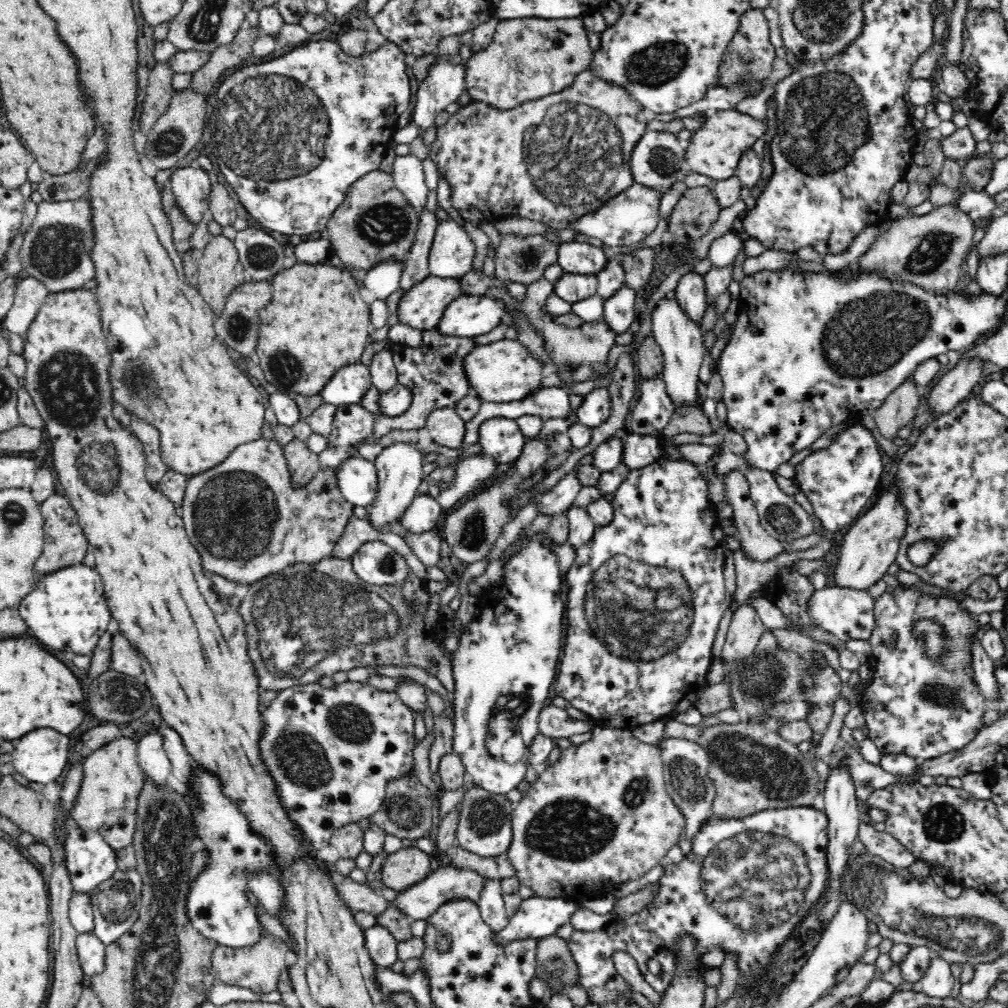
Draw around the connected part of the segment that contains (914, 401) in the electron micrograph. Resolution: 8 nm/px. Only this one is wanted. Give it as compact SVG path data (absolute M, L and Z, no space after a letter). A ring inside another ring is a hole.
M908 378L892 392L880 408L871 412L880 434L886 439L898 437L898 431L911 425L920 403L919 390L912 378Z

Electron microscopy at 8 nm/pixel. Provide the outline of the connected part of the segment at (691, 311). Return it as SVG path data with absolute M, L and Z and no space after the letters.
M689 271L681 276L675 288L675 297L690 319L700 325L707 308L706 283L703 275Z

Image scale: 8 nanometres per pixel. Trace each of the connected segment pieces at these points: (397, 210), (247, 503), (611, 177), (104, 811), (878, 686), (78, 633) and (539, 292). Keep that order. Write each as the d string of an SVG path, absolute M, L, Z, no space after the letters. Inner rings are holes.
M378 169L357 178L350 186L343 203L325 226L325 235L342 262L367 271L378 263L406 257L414 244L418 222L417 210L396 189L393 176Z
M260 437L258 440L240 444L240 446L238 446L224 462L220 462L218 466L214 466L214 468L206 469L204 472L199 472L198 474L188 477L183 504L179 508L179 513L183 519L183 524L191 543L200 553L201 563L206 573L218 574L240 586L244 586L244 584L254 584L254 582L258 582L258 580L262 580L262 578L266 578L266 576L278 574L287 567L292 567L294 564L316 564L316 562L320 562L320 560L324 560L324 558L330 556L334 546L336 546L336 542L341 540L341 537L345 534L346 526L350 523L350 520L355 518L355 506L346 501L344 496L342 496L342 491L338 489L336 469L321 469L308 484L305 484L303 487L298 487L298 485L292 481L290 469L288 468L281 444L278 443L276 439L267 440Z
M589 69L579 72L570 86L563 88L560 92L550 93L548 96L519 104L511 109L500 109L494 105L483 102L470 102L460 107L455 113L449 116L448 121L437 127L436 138L429 147L429 157L438 165L439 171L444 173L444 179L452 188L452 205L458 210L460 216L470 220L478 226L478 222L495 224L506 218L529 218L536 222L544 222L548 226L558 230L567 228L572 219L584 216L599 209L607 200L630 188L633 183L629 158L634 145L647 130L647 123L650 120L639 104L621 86L602 80L594 76Z
M123 736L111 740L85 757L82 786L70 812L78 827L99 832L118 853L133 842L138 818L138 794L146 776L139 767L137 748L138 743L132 737Z
M916 585L888 588L875 600L875 625L869 638L873 650L871 665L875 671L871 682L860 693L860 705L868 729L867 737L874 742L881 754L904 754L919 761L930 760L964 748L984 728L982 718L986 712L986 700L972 677L972 636L981 634L984 628L978 627L976 620L972 619L970 612L962 605L962 602L945 595L926 595ZM924 618L935 620L943 626L945 653L939 657L934 653L932 660L926 655L924 639L912 635L914 620Z
M84 563L38 576L31 591L20 601L18 609L32 634L41 642L76 655L92 654L111 617L101 576L95 568Z
M541 278L536 282L532 282L532 284L526 284L525 288L527 291L524 299L517 301L518 308L528 318L528 322L542 335L546 352L550 354L558 376L572 374L582 362L588 362L590 366L595 366L607 360L610 349L616 344L615 338L618 334L607 327L603 318L598 321L585 321L582 326L578 327L567 327L558 323L558 321L554 321L557 316L544 309L546 298L554 293L554 283L552 281Z

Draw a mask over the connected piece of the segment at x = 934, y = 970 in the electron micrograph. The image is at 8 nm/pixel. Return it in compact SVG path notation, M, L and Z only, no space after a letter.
M933 954L928 968L918 982L917 989L932 998L950 997L954 990L954 984L956 984L950 966L949 961Z

